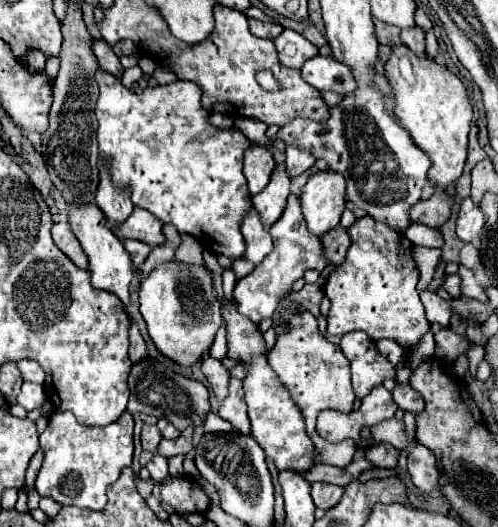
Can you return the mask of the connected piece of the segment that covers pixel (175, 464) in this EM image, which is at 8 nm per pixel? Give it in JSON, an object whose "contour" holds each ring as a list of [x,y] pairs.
{"contour":[[[177,455],[168,458],[169,475],[162,483],[168,482],[171,478],[175,476],[184,475],[184,470],[183,470],[184,458],[185,458],[184,455]]]}

